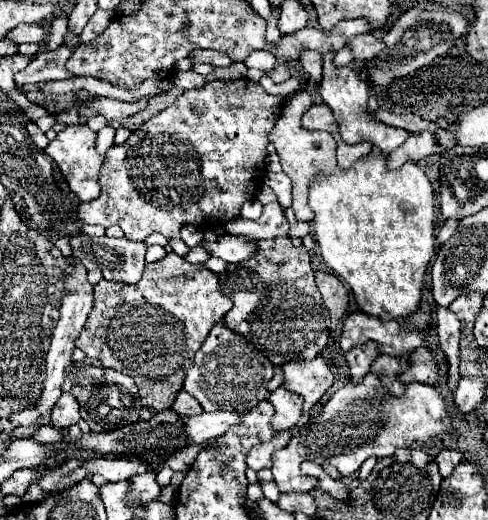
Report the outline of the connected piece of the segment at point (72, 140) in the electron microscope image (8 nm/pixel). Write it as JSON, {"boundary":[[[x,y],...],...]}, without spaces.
{"boundary":[[[68,125],[62,133],[56,135],[54,141],[46,147],[46,153],[54,159],[58,165],[64,181],[68,183],[70,191],[80,199],[80,201],[92,201],[100,195],[100,185],[98,185],[98,173],[104,161],[104,155],[96,153],[94,149],[96,133],[88,125]]]}

